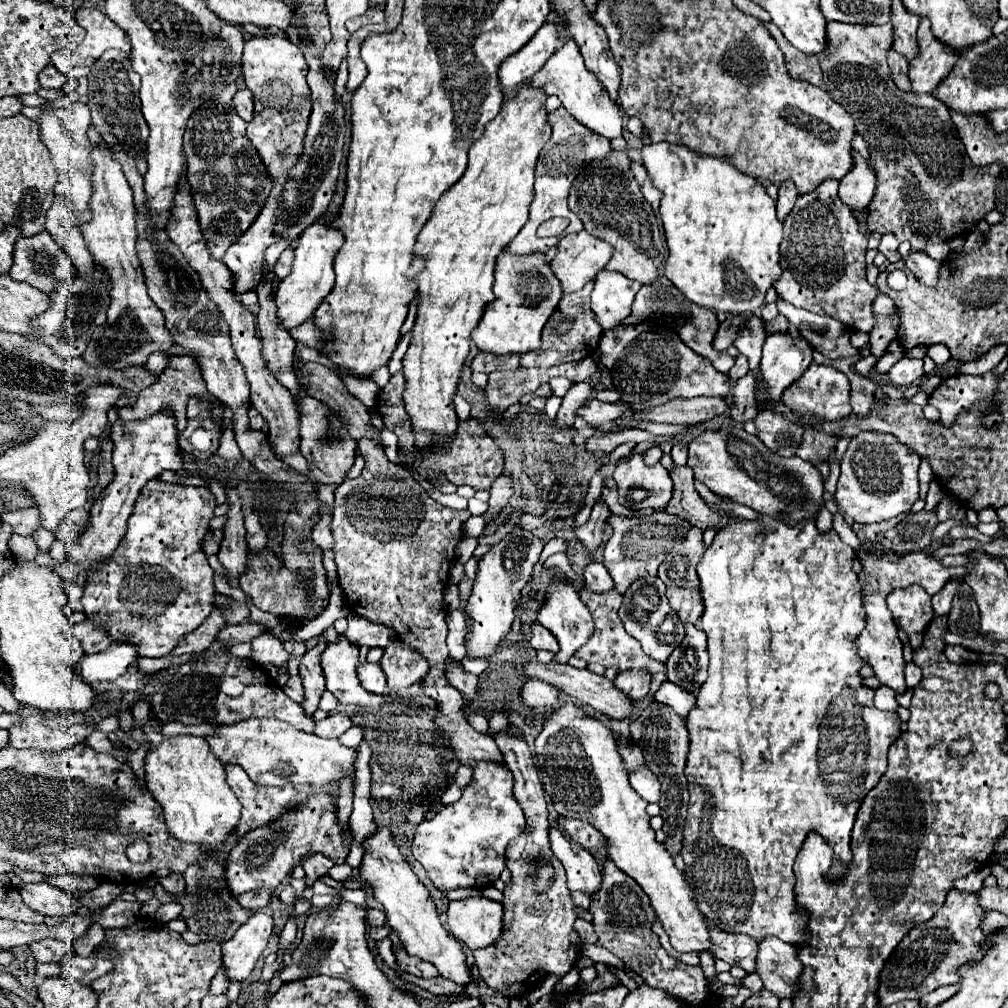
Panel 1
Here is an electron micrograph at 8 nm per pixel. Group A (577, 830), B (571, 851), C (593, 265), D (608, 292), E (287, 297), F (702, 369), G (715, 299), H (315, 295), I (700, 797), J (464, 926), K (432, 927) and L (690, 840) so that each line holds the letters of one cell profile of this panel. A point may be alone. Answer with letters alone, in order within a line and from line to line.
A
B
C
D
E H
F
G
I L
J
K

